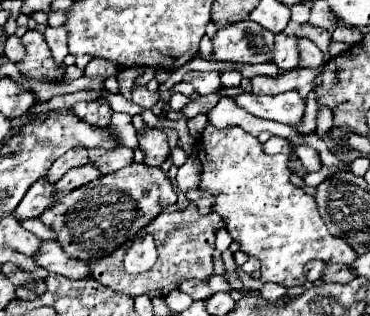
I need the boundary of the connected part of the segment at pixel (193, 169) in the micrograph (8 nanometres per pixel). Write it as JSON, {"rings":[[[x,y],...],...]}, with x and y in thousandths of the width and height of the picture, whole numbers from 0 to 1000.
{"rings":[[[508,494],[497,525],[481,532],[476,557],[476,582],[486,595],[481,620],[503,620],[514,595],[535,595],[535,576],[541,576],[541,506],[530,506],[530,494]]]}

